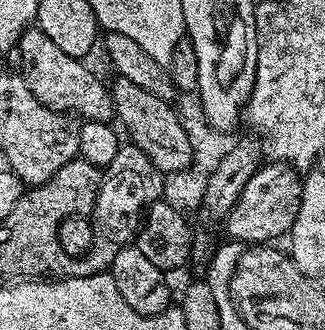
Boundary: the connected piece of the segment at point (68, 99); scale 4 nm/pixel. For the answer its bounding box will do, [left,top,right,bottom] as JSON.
[16,25,115,123]

